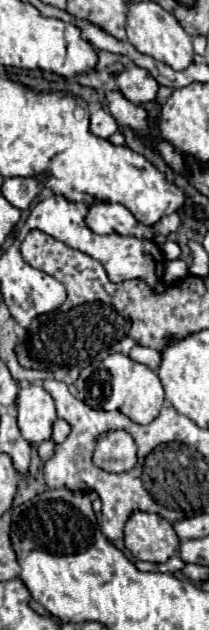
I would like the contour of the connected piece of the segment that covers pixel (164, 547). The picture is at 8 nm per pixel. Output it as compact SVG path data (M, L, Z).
M132 513L124 529L124 545L140 561L166 563L178 553L180 539L172 523L156 513Z

